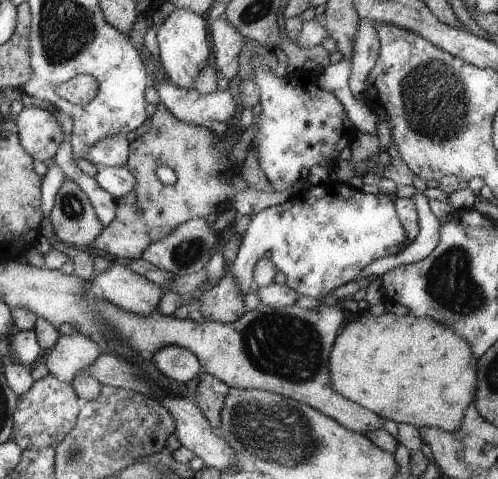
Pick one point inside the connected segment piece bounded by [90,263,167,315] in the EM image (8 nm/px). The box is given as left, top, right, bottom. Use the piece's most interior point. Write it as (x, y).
(118, 285)

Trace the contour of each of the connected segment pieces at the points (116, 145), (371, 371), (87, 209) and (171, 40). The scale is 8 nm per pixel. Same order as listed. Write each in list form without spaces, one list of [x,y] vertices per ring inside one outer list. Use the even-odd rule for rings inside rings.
[[[115,134],[91,146],[85,158],[101,167],[124,167],[129,161],[131,145],[125,135]]]
[[[363,312],[359,320],[354,320],[348,325],[342,326],[337,334],[337,340],[333,349],[329,354],[329,373],[331,376],[332,386],[334,390],[352,402],[358,403],[386,420],[394,420],[397,424],[406,423],[417,427],[438,427],[450,433],[456,432],[461,428],[467,407],[476,401],[476,388],[478,382],[477,374],[477,358],[473,355],[472,347],[460,335],[446,325],[436,322],[433,318],[420,318],[410,314],[398,316],[394,313],[383,313],[379,316],[374,316]]]
[[[65,178],[55,196],[55,203],[49,212],[54,232],[58,238],[72,246],[89,246],[100,236],[102,224],[90,206],[86,194],[73,181]]]
[[[178,9],[169,14],[164,23],[157,30],[159,44],[159,60],[167,79],[175,87],[194,91],[197,78],[202,69],[206,68],[210,58],[210,44],[208,44],[208,30],[206,20],[202,15],[186,9]]]

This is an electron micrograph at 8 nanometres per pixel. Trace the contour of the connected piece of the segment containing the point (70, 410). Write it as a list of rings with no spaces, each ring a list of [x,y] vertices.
[[[52,374],[40,378],[28,393],[17,397],[17,406],[13,414],[12,440],[17,442],[22,450],[56,448],[77,423],[80,409],[78,396],[72,385],[64,384]]]

